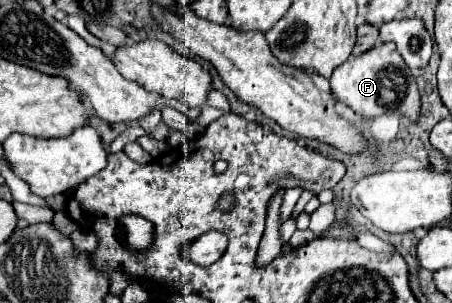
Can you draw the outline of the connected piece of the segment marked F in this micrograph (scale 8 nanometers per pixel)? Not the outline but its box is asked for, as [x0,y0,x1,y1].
[329,43,421,123]

